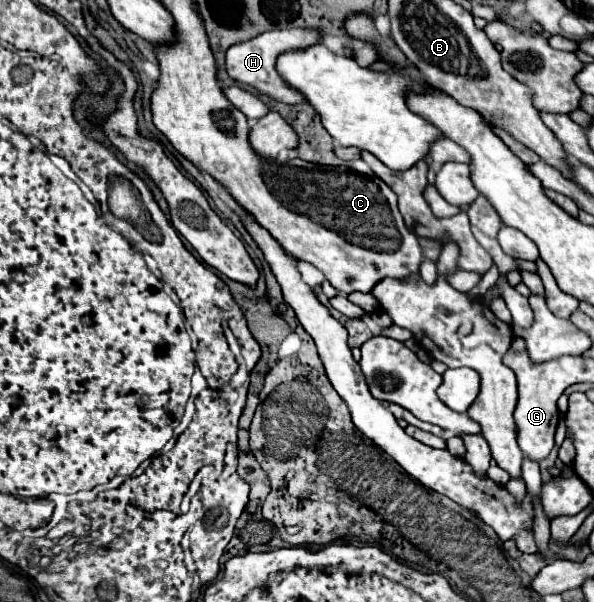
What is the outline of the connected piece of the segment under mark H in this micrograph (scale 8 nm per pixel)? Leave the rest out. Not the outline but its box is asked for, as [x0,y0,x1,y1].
[226,29,316,103]

